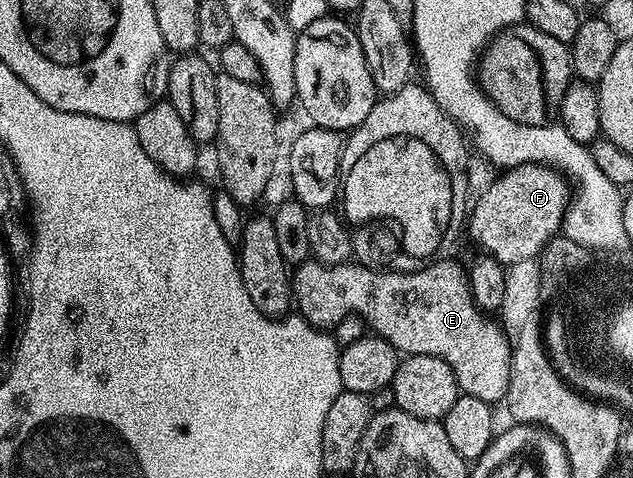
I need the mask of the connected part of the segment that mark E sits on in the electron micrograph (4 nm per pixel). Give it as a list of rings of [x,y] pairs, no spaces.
[[[309,258],[295,269],[292,281],[292,295],[294,297],[295,307],[298,309],[299,315],[303,316],[313,328],[317,330],[331,329],[339,320],[347,316],[359,316],[365,325],[375,335],[380,336],[386,342],[390,342],[395,346],[397,352],[404,356],[433,356],[434,358],[442,358],[442,362],[446,362],[446,366],[450,366],[450,370],[454,370],[454,378],[456,379],[457,389],[465,396],[473,396],[474,398],[482,398],[482,402],[495,405],[497,402],[503,401],[508,383],[510,382],[510,366],[512,365],[512,349],[513,345],[507,333],[495,319],[491,320],[491,315],[485,314],[472,296],[472,287],[468,285],[467,271],[462,267],[459,268],[452,260],[440,260],[437,264],[425,263],[416,272],[382,272],[375,268],[366,268],[359,262],[349,262],[347,264],[321,264],[315,258]]]

